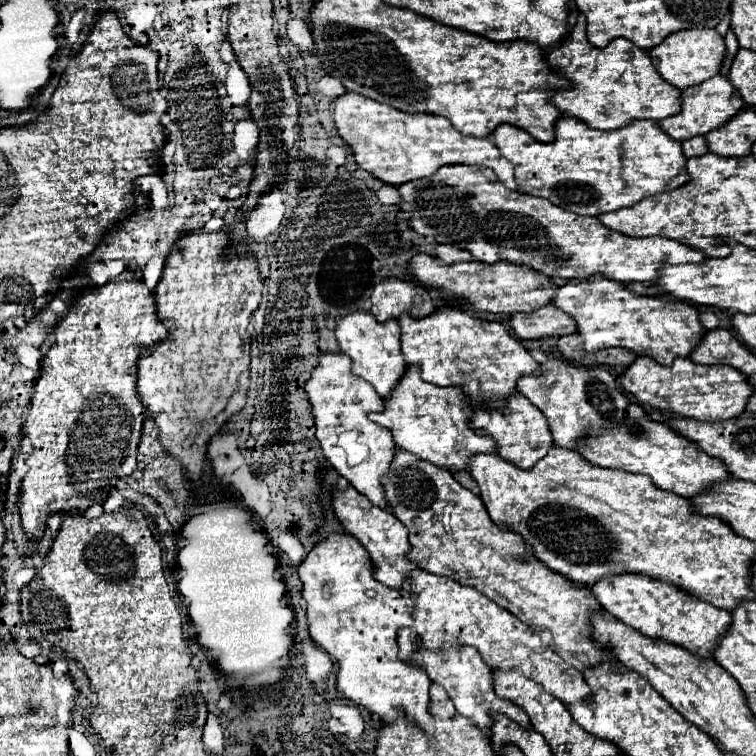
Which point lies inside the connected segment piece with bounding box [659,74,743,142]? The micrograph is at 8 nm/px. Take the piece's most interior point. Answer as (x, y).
(709, 105)

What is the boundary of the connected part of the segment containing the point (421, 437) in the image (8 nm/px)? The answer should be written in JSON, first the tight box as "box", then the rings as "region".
{"box":[369,366,497,470],"region":[[[407,366],[399,384],[395,384],[395,392],[391,392],[391,396],[383,400],[383,404],[383,412],[369,414],[369,420],[389,428],[399,448],[439,468],[465,470],[471,456],[481,452],[497,452],[495,440],[491,440],[489,436],[479,436],[469,426],[471,408],[467,408],[463,392],[459,392],[459,388],[439,388],[435,384],[423,382],[419,378],[419,368],[415,366]]]}

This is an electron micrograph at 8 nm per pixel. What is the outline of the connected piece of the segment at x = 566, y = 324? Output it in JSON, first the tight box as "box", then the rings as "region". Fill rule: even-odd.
{"box":[511,304,577,338],"region":[[[547,304],[533,314],[513,314],[511,326],[519,338],[547,338],[547,336],[565,336],[577,332],[575,320],[565,312],[559,312],[553,304]]]}

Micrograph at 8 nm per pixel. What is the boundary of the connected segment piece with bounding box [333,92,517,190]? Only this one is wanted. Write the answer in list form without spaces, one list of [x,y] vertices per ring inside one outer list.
[[[347,92],[333,102],[333,118],[339,136],[351,146],[359,168],[367,170],[373,178],[385,184],[399,186],[411,180],[429,178],[441,166],[467,164],[491,168],[509,190],[517,190],[513,164],[503,160],[495,144],[489,138],[475,138],[457,132],[443,116],[405,114],[393,106],[379,104],[355,92]]]

